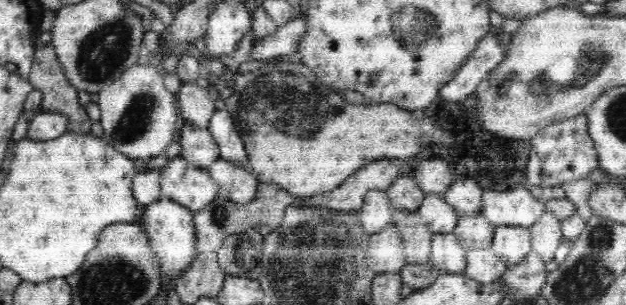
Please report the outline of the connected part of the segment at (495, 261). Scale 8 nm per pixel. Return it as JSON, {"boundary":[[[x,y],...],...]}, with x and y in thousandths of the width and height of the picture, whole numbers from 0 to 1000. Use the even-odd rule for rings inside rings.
{"boundary":[[[784,813],[756,816],[744,836],[744,885],[740,898],[772,931],[781,931],[802,911],[812,879]]]}

